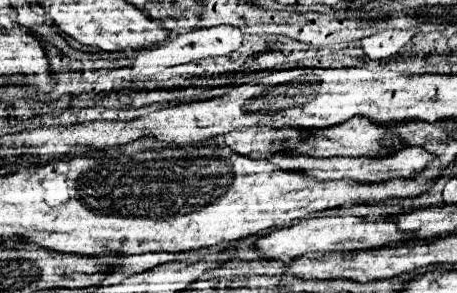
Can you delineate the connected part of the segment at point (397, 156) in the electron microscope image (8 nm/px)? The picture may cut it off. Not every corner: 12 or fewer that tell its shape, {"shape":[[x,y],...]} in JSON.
{"shape":[[423,147],[387,157],[291,157],[267,161],[317,181],[379,183],[423,173]]}

